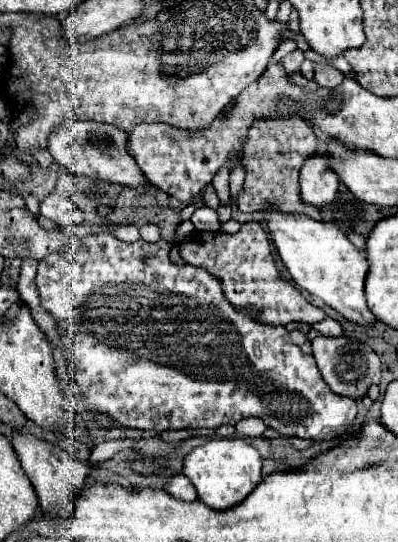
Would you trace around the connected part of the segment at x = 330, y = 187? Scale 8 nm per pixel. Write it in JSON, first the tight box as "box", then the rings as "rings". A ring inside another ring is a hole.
{"box":[299,156,339,208],"rings":[[[311,156],[305,160],[299,176],[301,184],[301,200],[305,204],[325,208],[329,206],[339,188],[337,174],[327,166],[327,156]]]}

